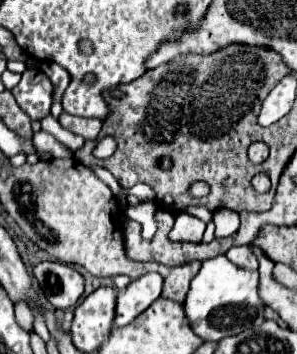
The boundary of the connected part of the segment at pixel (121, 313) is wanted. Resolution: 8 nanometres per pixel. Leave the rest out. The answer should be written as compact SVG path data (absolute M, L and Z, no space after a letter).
M147 272L129 282L125 290L117 290L115 304L115 326L129 324L135 316L139 316L153 300L161 296L161 276L157 272Z

